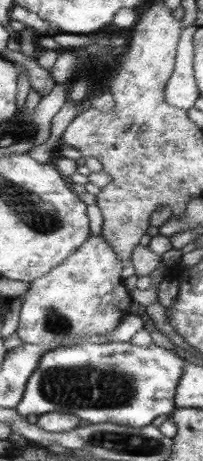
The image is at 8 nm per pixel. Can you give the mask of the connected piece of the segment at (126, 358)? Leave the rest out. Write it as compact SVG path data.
M127 341L107 343L79 342L73 345L59 345L53 352L41 358L37 368L28 380L23 400L16 408L21 418L29 415L41 417L48 412L75 414L90 424L111 422L125 426L141 427L151 425L158 416L171 415L177 410L176 394L186 362L170 347L163 348L153 342L149 347L139 347Z

